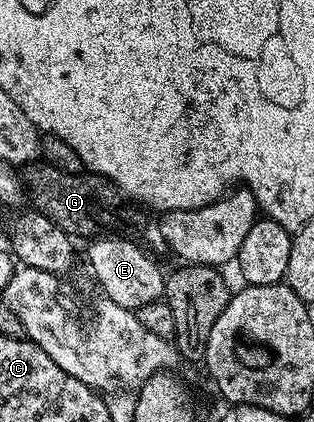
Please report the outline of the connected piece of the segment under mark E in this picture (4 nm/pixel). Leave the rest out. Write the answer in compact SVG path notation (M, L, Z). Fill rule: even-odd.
M98 236L87 248L90 270L102 285L101 293L111 298L120 308L137 311L144 304L159 301L164 294L164 270L161 270L140 247L126 236Z

